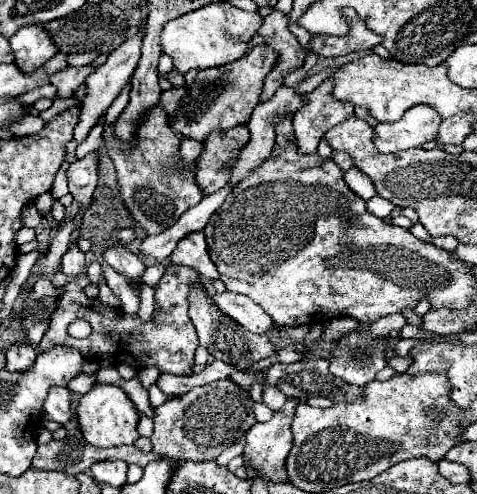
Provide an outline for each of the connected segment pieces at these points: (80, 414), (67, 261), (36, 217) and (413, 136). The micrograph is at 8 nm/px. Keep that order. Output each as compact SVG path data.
M95 384L87 394L81 396L77 408L77 422L83 438L97 446L97 448L111 448L111 446L121 446L121 444L133 444L139 434L137 434L137 422L139 422L139 412L135 404L127 398L127 394L109 384Z
M73 244L67 252L65 252L65 256L63 256L63 264L61 264L61 272L65 274L65 276L69 276L69 278L75 278L75 276L79 276L81 272L85 272L85 252L77 246L77 244Z
M34 203L28 204L21 213L21 221L24 221L24 226L35 229L41 222L42 216Z
M415 104L401 120L391 126L375 126L375 146L379 152L399 152L407 148L419 148L423 142L435 140L439 124L439 112L429 104Z

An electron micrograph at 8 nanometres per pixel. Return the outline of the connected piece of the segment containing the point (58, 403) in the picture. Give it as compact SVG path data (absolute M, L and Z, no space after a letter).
M53 386L43 404L43 420L65 424L71 414L71 392L63 386Z

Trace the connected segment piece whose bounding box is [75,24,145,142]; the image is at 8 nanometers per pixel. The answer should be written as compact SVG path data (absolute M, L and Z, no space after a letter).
M145 24L139 26L139 32L137 32L133 38L125 40L115 52L111 52L109 58L107 58L107 62L101 64L101 66L91 74L91 78L85 80L85 84L87 84L87 96L85 96L83 104L81 104L81 118L79 118L79 124L75 126L75 140L77 140L77 142L83 142L83 140L87 138L89 130L99 122L99 118L105 114L105 110L111 106L111 102L113 102L113 100L119 96L119 92L131 82L131 76L133 76L133 72L135 72L135 68L137 68L137 64L139 64L139 56L141 56L143 30L145 30Z

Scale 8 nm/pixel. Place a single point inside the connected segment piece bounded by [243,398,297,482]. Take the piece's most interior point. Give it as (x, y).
(266, 445)

